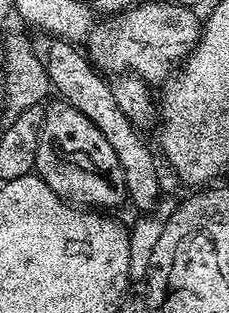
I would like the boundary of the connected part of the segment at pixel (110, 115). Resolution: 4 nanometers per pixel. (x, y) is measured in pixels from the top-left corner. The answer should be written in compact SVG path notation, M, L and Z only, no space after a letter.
M35 33L32 38L34 51L48 72L50 85L59 99L65 100L76 107L100 132L104 132L104 140L112 144L112 152L116 152L116 160L120 160L120 168L124 168L124 184L129 201L134 201L136 211L150 211L157 204L163 193L162 182L158 179L158 166L154 163L154 154L146 147L143 135L131 122L127 114L120 108L114 95L113 85L96 69L85 53L78 51L75 43L67 42L54 34Z

